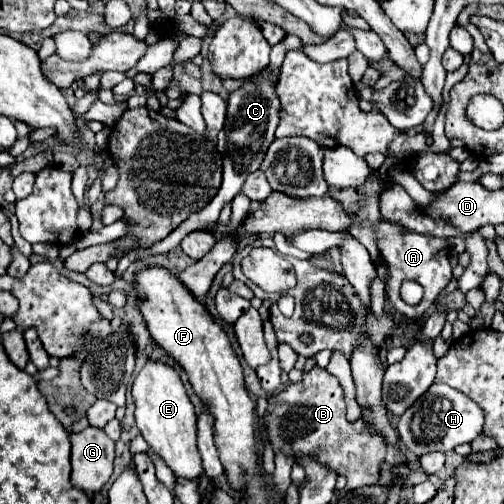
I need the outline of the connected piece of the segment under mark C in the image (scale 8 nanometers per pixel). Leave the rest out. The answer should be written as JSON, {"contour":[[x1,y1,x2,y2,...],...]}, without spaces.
{"contour":[[273,73,263,83,255,83,255,81,247,79,247,81,243,81,243,85,237,91,233,91,229,95,229,99,227,99,227,103,229,103,227,123,225,123,223,131,219,133,219,139,217,139,217,151,223,157,223,183,221,183,217,195,201,211,197,211,189,219,185,219,185,223,179,229,175,229,167,239,163,239,163,241,155,243,151,249,147,249,143,255,138,257,138,260,143,260,147,258,147,255,153,255,153,253,167,253,173,247,177,247,187,233,213,227,219,219,221,209,227,203,231,203,233,197,241,191,247,175,251,175,253,171,257,171,261,167,263,157,265,157,271,141,275,141,275,129,279,125,279,115,277,115,279,99,277,99,275,89,273,89,273,85,277,83,277,77,279,75]]}

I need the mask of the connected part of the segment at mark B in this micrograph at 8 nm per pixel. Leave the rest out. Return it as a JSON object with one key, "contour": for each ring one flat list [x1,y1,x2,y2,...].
{"contour":[[315,365,311,371,307,371,303,375,301,383,293,383,285,391,275,395,275,407,271,407,271,403,269,403,265,419,267,419,267,435,269,435,275,451,283,451,285,455,293,455,293,457,297,453,313,453,321,463,331,465,331,469,335,469,339,475,345,475,349,489,373,485,375,481,379,481,381,463,385,461,387,445,383,443,383,439,379,435,371,433,363,425,363,419,347,421,347,401,345,401,343,387,337,381,337,377,333,377,325,369]]}

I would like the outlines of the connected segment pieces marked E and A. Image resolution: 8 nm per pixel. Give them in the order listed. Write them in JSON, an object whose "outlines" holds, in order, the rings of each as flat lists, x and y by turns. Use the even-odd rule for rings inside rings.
{"outlines":[[[147,361,147,365,135,377,131,393,135,401,135,423,151,449,177,477,199,479,205,471,197,451,197,415,179,375,163,363]],[[381,221,377,225,377,243,379,243,379,251,381,251,381,257,383,261,389,265,389,271,391,271,391,277,387,281,387,299,389,303,393,305,393,309,401,315,405,315,407,319,421,319,425,315,425,311,433,305,437,293,451,281,453,273,451,273,451,265,449,265,449,249,447,249,447,241,445,239,437,239,437,237,427,237,427,235,419,235,419,233,411,233,411,231,405,231,393,239,389,239,389,229,399,229,391,223,385,223],[405,279,411,279,411,281,417,281,423,289,425,289,425,295,423,295,423,301,417,303,417,305,407,305,401,295,399,295,399,289,401,289,401,283]]]}

